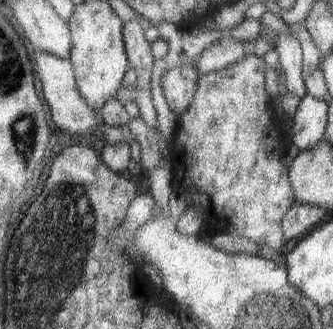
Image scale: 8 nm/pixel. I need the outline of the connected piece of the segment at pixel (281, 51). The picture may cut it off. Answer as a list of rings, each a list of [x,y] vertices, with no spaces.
[[[293,29],[293,34],[286,32],[279,34],[278,43],[275,47],[275,51],[278,53],[278,63],[277,66],[284,70],[285,73],[285,83],[286,88],[292,94],[295,94],[300,99],[308,95],[306,89],[306,81],[303,77],[304,72],[304,51],[300,42],[300,39],[296,35],[295,29]]]

